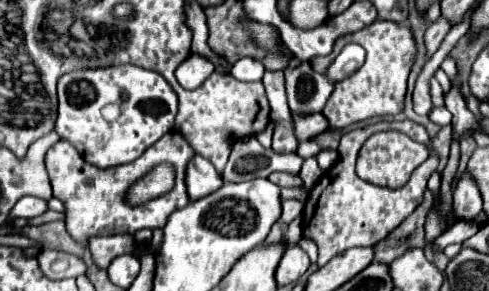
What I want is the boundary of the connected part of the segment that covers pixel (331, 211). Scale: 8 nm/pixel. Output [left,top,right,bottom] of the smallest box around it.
[304,119,438,267]

